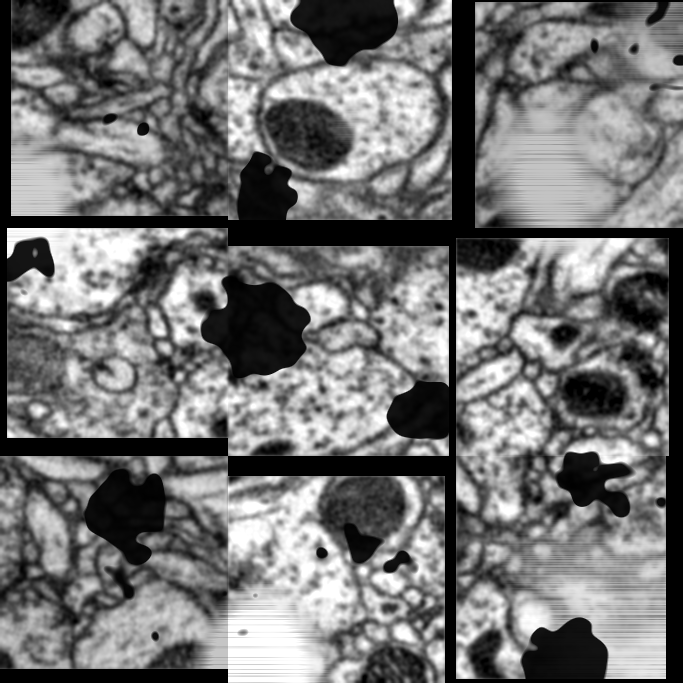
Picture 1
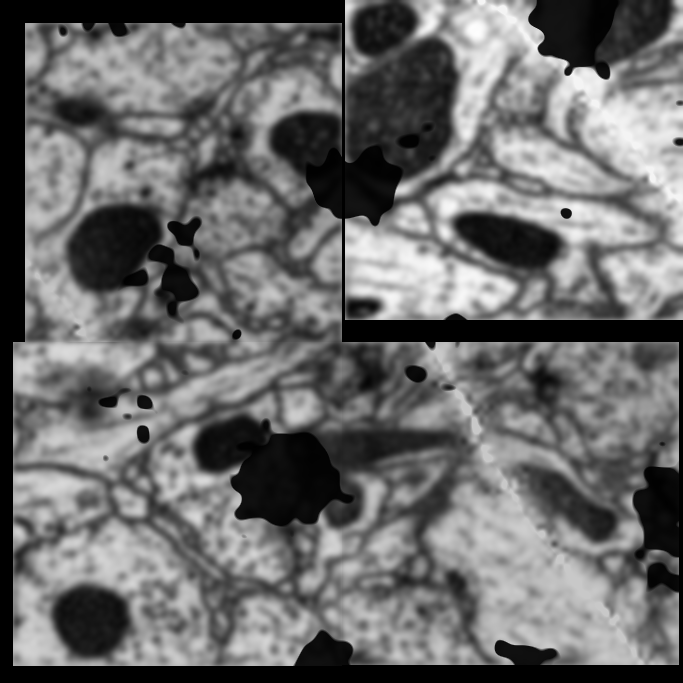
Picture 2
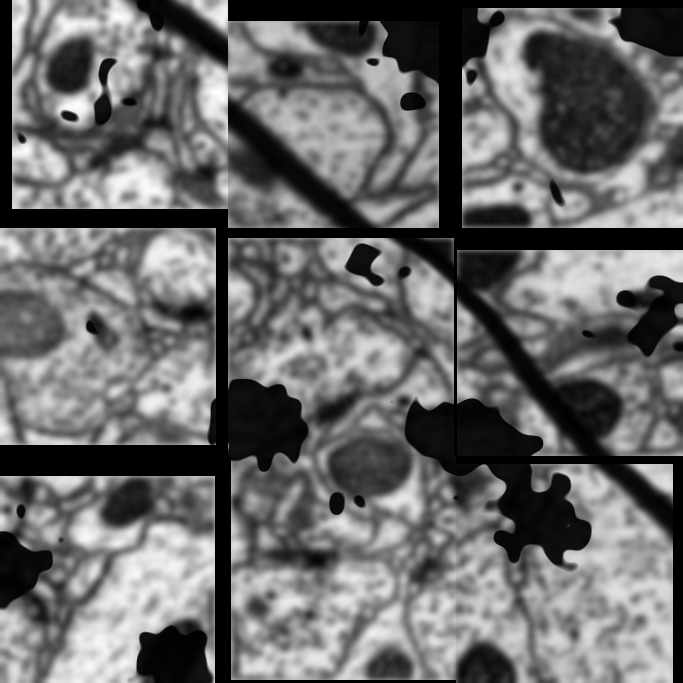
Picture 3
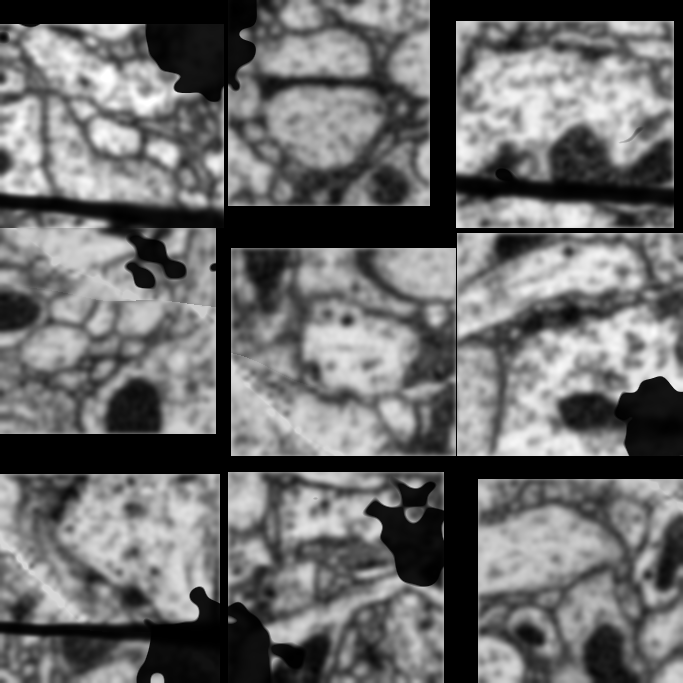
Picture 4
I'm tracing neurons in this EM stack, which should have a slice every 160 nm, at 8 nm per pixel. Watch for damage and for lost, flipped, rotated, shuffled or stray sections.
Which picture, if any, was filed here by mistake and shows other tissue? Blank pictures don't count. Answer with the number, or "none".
4

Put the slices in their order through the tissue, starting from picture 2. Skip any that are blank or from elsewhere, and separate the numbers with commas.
2, 3, 1

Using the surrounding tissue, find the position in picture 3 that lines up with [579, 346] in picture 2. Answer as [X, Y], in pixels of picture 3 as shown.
[105, 314]

